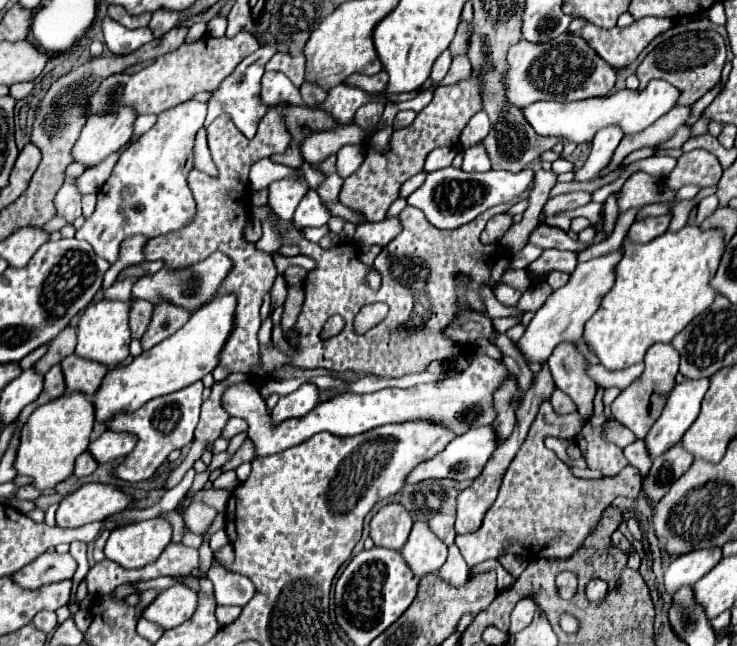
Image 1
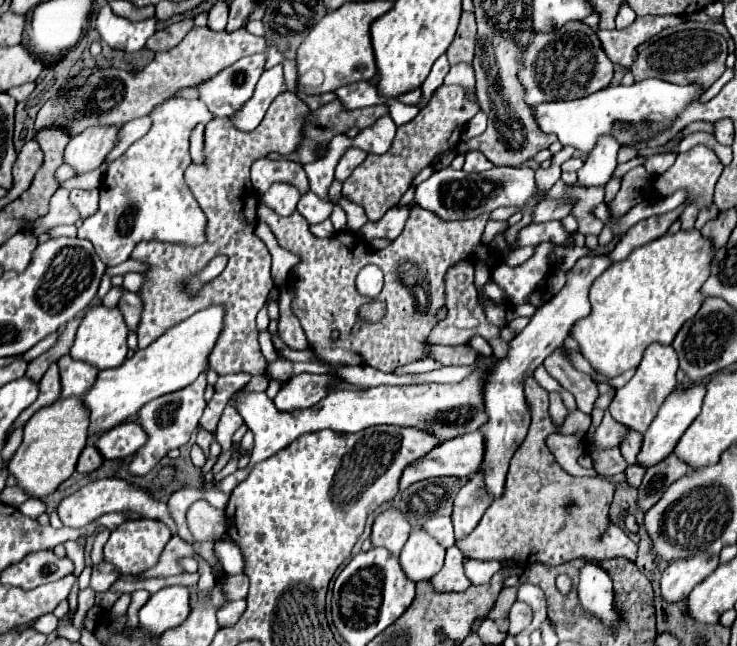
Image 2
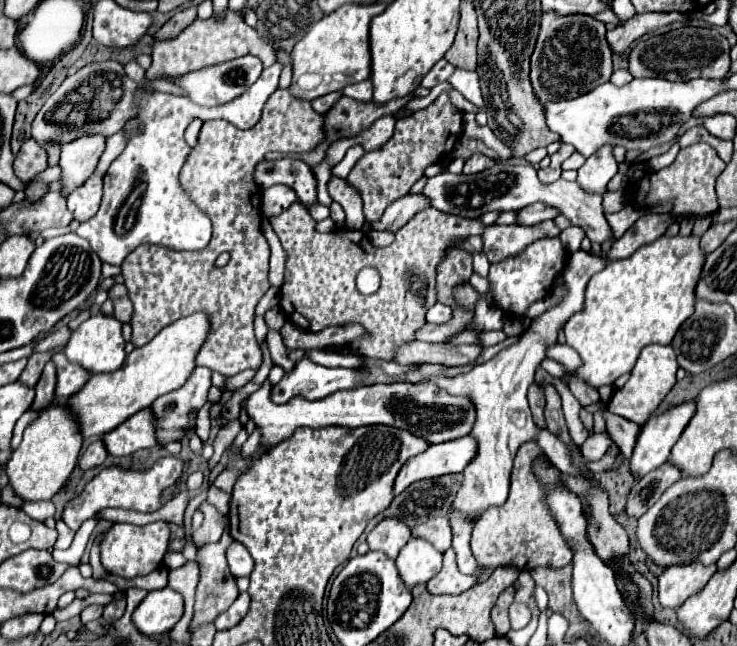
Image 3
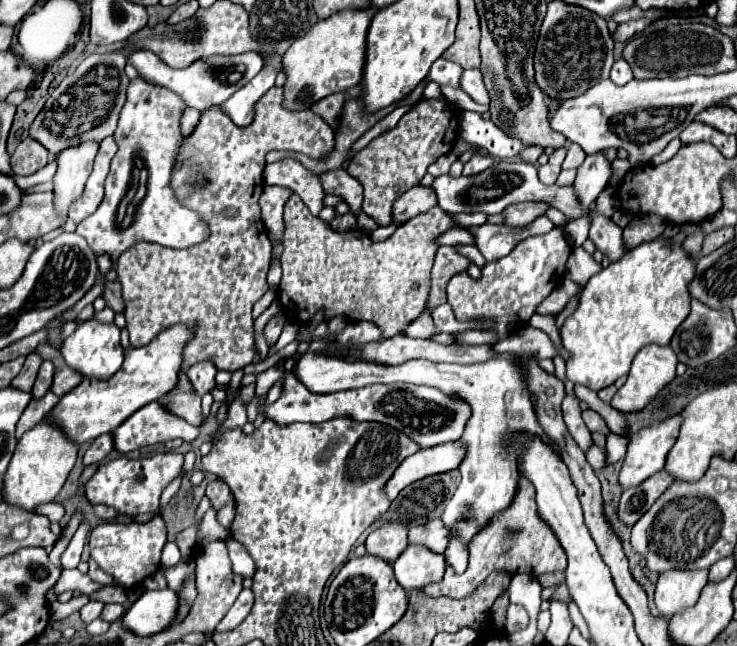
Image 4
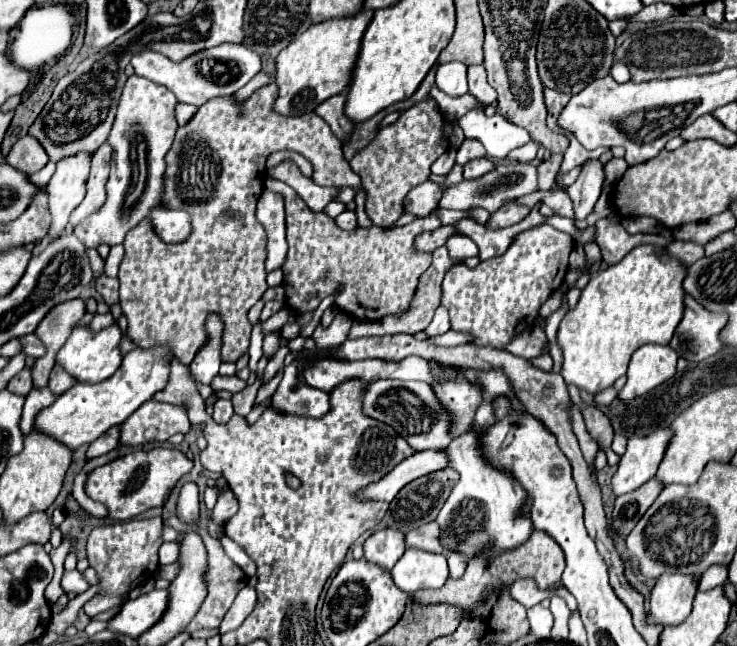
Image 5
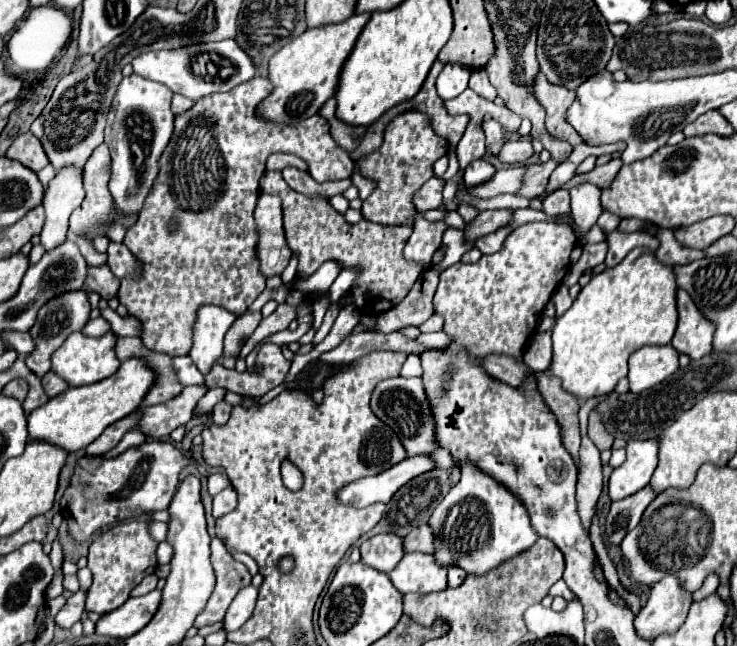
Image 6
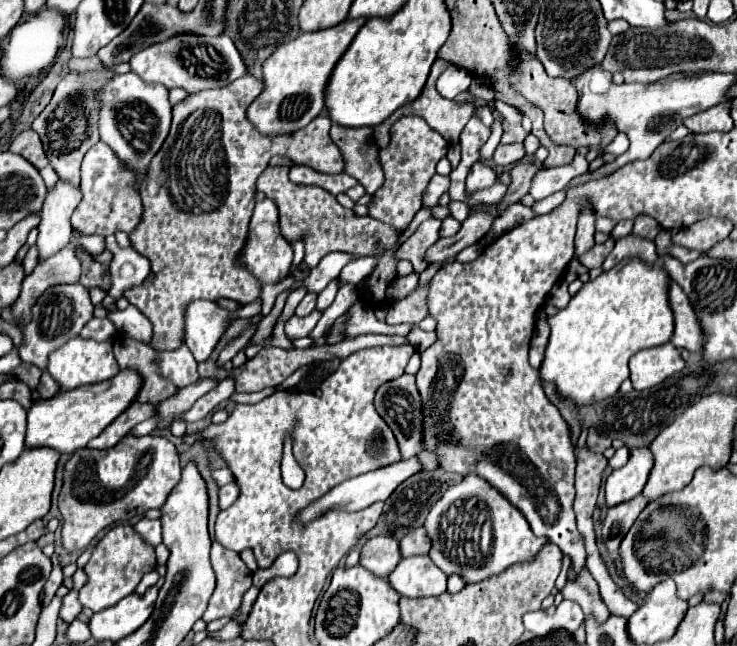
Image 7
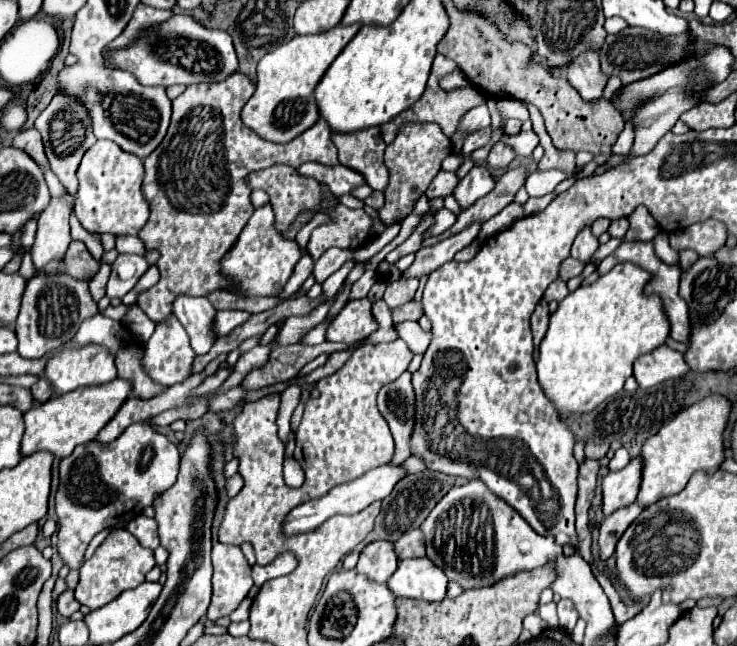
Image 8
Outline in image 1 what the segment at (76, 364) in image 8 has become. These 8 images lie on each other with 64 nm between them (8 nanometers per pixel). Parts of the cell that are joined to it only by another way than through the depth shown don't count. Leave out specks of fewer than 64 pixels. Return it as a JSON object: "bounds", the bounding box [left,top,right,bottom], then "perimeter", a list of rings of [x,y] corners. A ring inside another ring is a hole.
{"bounds":[76,300,130,368],"perimeter":[[[100,300],[90,304],[78,322],[78,344],[76,344],[76,356],[104,364],[108,368],[118,366],[122,360],[126,360],[130,344],[130,328],[128,328],[128,302],[108,302]]]}

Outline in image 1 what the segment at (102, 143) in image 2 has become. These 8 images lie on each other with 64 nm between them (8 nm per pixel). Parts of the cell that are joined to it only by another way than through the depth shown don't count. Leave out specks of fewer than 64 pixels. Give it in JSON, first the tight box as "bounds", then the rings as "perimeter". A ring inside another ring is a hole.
{"bounds":[72,108,136,168],"perimeter":[[[122,108],[116,116],[96,116],[96,120],[88,120],[72,146],[74,162],[92,168],[114,154],[130,140],[134,118],[136,114],[132,114],[132,108]]]}

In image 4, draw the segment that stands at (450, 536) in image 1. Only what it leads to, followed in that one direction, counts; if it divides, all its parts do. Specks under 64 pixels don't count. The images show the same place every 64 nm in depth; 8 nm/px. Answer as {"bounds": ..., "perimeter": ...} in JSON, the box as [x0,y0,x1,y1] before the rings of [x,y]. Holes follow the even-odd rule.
{"bounds":[408,518,448,554],"perimeter":[[[436,518],[436,520],[426,522],[418,530],[414,530],[414,526],[412,526],[408,532],[408,542],[410,544],[422,544],[436,554],[444,554],[444,550],[448,546],[448,530],[444,528],[442,520]]]}

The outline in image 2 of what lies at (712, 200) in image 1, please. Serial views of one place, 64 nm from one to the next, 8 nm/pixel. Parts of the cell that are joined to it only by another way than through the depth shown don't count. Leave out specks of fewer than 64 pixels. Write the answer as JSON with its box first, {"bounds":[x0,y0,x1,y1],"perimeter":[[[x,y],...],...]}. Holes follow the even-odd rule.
{"bounds":[696,206,720,230],"perimeter":[[[712,206],[712,208],[704,208],[704,210],[700,210],[698,212],[698,218],[696,218],[696,230],[700,230],[706,222],[710,222],[716,214],[718,214],[720,210],[716,208],[716,206]]]}

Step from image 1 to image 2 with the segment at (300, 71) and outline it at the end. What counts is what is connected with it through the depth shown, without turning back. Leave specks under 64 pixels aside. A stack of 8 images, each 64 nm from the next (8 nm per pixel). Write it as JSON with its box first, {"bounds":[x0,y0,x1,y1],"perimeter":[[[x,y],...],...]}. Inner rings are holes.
{"bounds":[34,26,296,136],"perimeter":[[[194,26],[178,46],[166,52],[156,52],[154,60],[138,74],[128,74],[110,66],[92,72],[82,86],[60,88],[40,108],[36,116],[34,132],[56,126],[66,130],[70,136],[78,136],[86,128],[94,128],[94,126],[122,126],[128,120],[146,116],[156,104],[160,104],[160,100],[166,100],[166,96],[174,96],[178,88],[196,86],[200,84],[200,80],[206,80],[208,76],[220,72],[220,68],[226,68],[228,64],[234,64],[236,60],[256,52],[266,54],[266,68],[284,64],[286,88],[288,90],[296,88],[296,62],[284,60],[280,50],[276,46],[266,44],[264,38],[250,34],[246,28],[238,28],[234,32],[228,30],[216,32],[208,26]]]}

